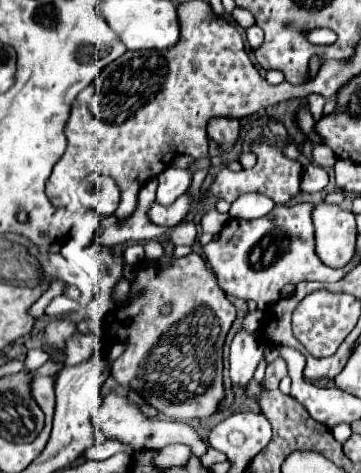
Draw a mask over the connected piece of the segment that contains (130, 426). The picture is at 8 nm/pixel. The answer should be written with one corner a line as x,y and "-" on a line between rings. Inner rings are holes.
107,395
103,401
103,411
101,417
97,419
97,427
103,437
115,437
119,441
129,443
131,447
143,451
143,449
153,449
153,447
165,447
171,443
189,443
193,447
193,455
199,457
207,451
207,445
201,441
197,431
191,425
185,423
175,423
175,421
157,421
157,419
145,419
141,411
129,403
129,399
123,399
119,395

